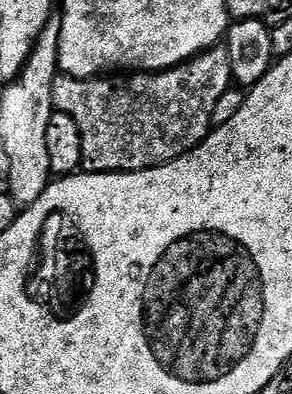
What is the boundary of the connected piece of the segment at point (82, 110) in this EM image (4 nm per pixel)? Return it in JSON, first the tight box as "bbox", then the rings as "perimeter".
{"bbox":[52,45,233,175],"perimeter":[[[215,45],[166,71],[88,79],[57,74],[52,105],[74,117],[82,133],[85,172],[108,175],[112,171],[145,171],[197,147],[213,130],[212,114],[218,97],[233,83],[230,57],[223,45]]]}

